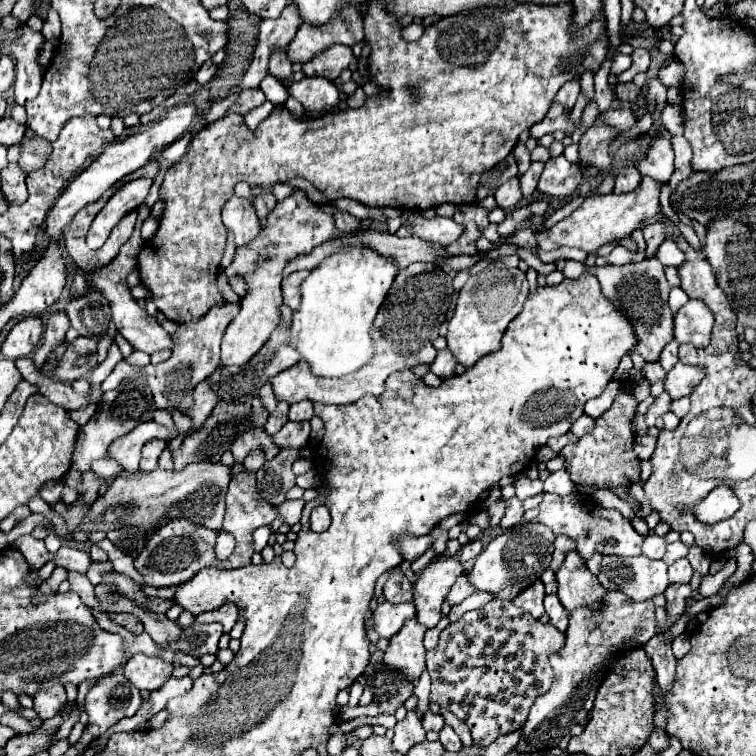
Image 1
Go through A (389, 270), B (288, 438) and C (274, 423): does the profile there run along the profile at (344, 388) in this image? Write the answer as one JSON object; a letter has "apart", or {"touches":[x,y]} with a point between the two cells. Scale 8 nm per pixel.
{"A":{"touches":[372,340]},"B":"apart","C":{"touches":[285,401]}}

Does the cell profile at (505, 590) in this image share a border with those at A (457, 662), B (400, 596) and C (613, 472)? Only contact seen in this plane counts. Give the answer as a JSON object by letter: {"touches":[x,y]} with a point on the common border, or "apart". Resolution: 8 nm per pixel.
{"A":{"touches":[504,599]},"B":"apart","C":"apart"}

